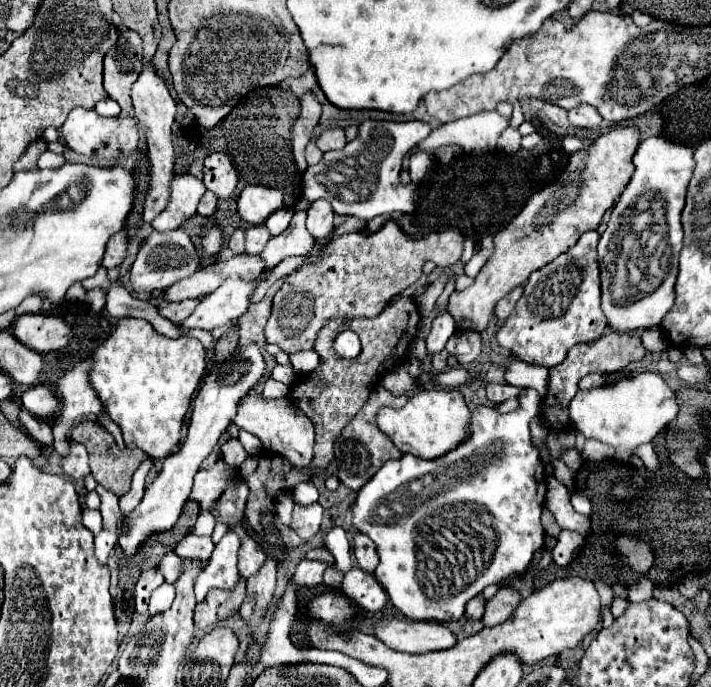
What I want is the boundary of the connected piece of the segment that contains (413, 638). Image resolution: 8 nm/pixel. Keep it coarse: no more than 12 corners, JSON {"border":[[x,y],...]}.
{"border":[[383,617],[375,635],[403,653],[455,647],[439,623]]}

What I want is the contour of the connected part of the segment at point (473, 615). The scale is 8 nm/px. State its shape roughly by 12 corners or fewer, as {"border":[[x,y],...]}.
{"border":[[483,595],[467,603],[465,619],[477,621],[485,611]]}

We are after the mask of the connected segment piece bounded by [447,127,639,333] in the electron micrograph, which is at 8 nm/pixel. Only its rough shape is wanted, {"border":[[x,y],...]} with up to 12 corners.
{"border":[[637,127],[569,155],[495,235],[447,309],[481,333],[501,297],[599,227],[635,169]]}

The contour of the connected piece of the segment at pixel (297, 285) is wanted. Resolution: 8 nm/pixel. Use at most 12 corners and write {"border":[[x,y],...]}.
{"border":[[393,221],[335,237],[277,291],[267,343],[311,351],[325,321],[379,315],[461,259],[457,229]]}

